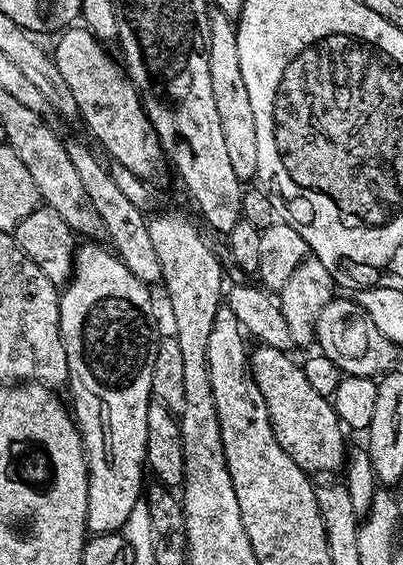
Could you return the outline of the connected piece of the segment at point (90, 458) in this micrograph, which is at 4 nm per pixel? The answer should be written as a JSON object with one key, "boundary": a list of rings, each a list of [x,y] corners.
{"boundary":[[[93,241],[86,245],[78,246],[77,254],[73,261],[73,273],[68,283],[64,284],[60,292],[61,308],[59,309],[59,321],[61,322],[61,340],[67,349],[67,369],[69,370],[69,381],[67,391],[73,394],[71,411],[75,416],[77,429],[81,433],[81,439],[85,442],[85,459],[89,462],[89,488],[87,489],[87,528],[93,535],[112,535],[124,528],[127,517],[131,517],[131,509],[142,502],[143,488],[146,486],[147,464],[145,454],[147,453],[147,409],[149,401],[153,398],[151,389],[151,373],[155,369],[155,349],[159,338],[159,330],[153,324],[153,299],[149,296],[150,288],[123,265],[123,261],[117,258],[112,250],[104,251],[96,247]]]}

